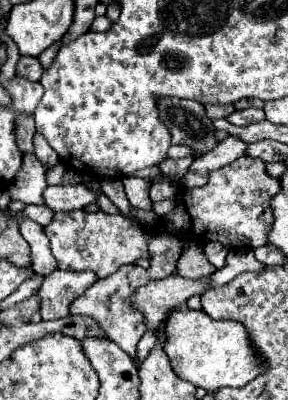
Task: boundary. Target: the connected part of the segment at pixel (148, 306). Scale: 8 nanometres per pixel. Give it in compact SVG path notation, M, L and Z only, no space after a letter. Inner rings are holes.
M172 274L168 278L148 282L130 296L130 302L134 310L140 310L144 314L144 322L148 330L158 330L164 316L178 306L184 306L186 300L194 294L202 294L208 288L210 278L202 280L186 280L178 274Z

